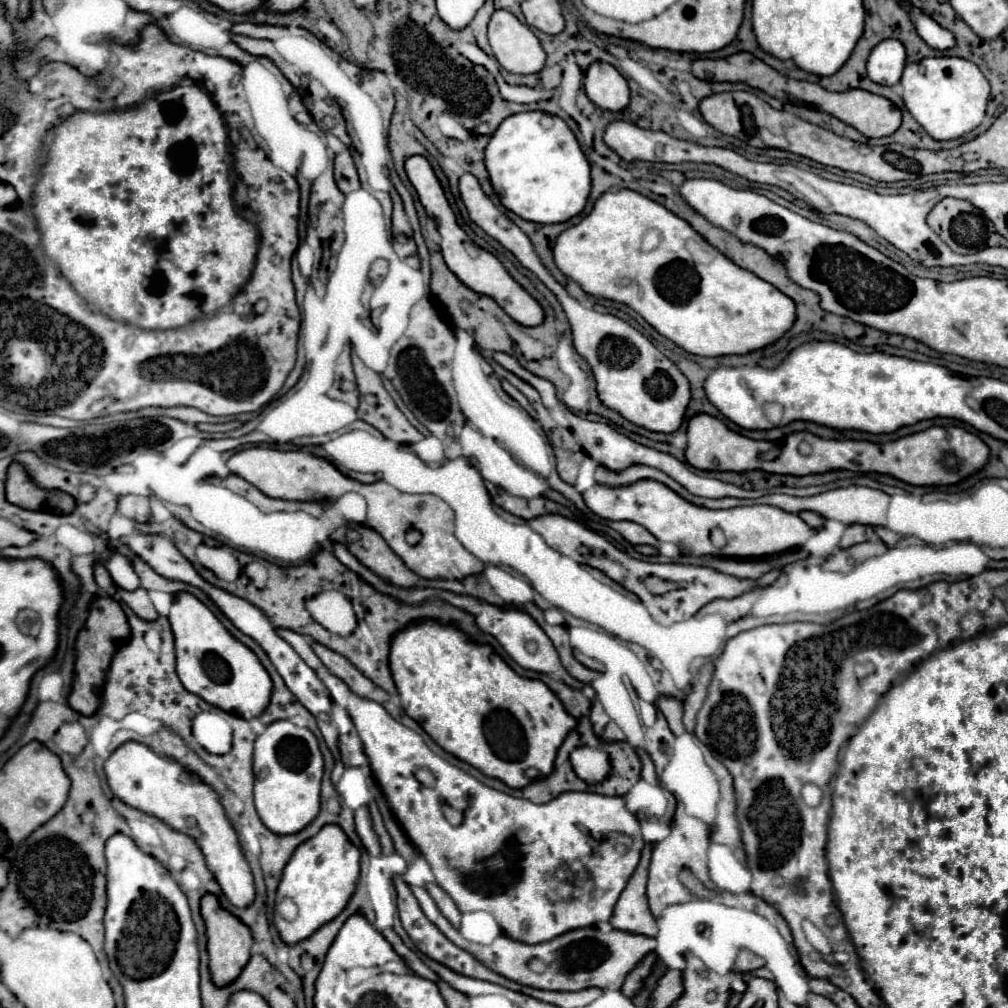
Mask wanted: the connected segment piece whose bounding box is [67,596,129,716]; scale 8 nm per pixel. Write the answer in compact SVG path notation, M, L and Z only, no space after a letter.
M97 596L95 602L91 604L91 608L89 608L85 628L81 630L81 634L77 636L77 642L75 642L75 652L77 652L75 676L73 676L71 694L67 698L67 704L75 712L79 712L83 716L91 716L99 708L103 682L105 682L105 674L109 670L111 656L117 650L117 646L121 644L121 642L115 642L115 640L123 640L127 636L129 636L129 624L127 624L125 612L121 610L119 602L115 602L109 596Z

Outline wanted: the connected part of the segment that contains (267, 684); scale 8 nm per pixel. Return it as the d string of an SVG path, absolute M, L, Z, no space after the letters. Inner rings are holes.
M175 594L171 606L171 630L175 636L177 652L177 674L181 684L191 692L201 696L205 702L237 714L241 718L259 716L271 698L271 678L261 666L259 658L239 640L235 640L225 626L215 618L215 614L199 602L193 594Z

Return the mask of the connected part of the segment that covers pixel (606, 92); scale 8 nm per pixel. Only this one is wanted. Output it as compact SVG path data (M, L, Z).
M593 62L585 72L585 92L603 110L621 112L629 106L627 80L607 62Z

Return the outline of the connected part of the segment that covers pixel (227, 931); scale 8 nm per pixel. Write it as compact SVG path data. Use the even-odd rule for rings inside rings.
M205 894L201 898L201 916L207 926L207 952L209 952L209 970L211 970L213 982L217 986L225 986L225 984L233 982L241 974L243 966L247 964L247 960L251 956L253 936L251 936L249 928L245 928L245 924L241 924L241 920L237 920L237 916L233 916L231 912L225 912L225 908L221 908L221 902L213 894Z

